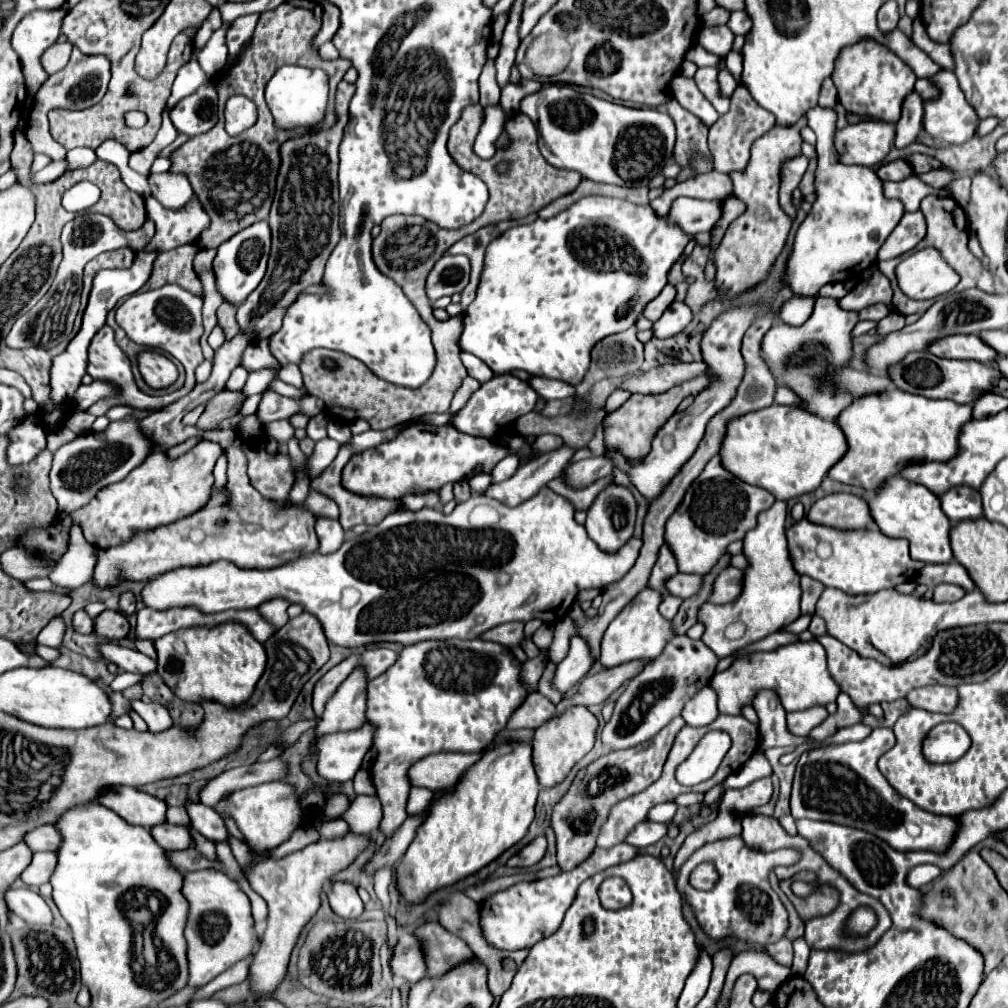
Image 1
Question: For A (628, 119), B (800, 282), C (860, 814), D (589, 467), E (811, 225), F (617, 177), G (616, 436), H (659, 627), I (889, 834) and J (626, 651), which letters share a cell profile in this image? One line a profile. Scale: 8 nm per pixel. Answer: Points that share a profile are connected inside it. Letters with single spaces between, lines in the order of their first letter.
A F
B E
C I
D
G
H J

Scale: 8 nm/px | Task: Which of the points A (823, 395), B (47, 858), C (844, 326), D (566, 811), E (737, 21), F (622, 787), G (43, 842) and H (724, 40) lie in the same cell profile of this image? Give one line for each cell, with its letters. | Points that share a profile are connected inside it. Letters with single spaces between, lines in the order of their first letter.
A C
B
D F
E
G
H

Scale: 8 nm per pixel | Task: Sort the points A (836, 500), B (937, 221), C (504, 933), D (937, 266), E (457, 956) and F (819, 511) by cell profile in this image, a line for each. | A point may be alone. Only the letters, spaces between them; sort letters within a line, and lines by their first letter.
A F
B
C
D
E

